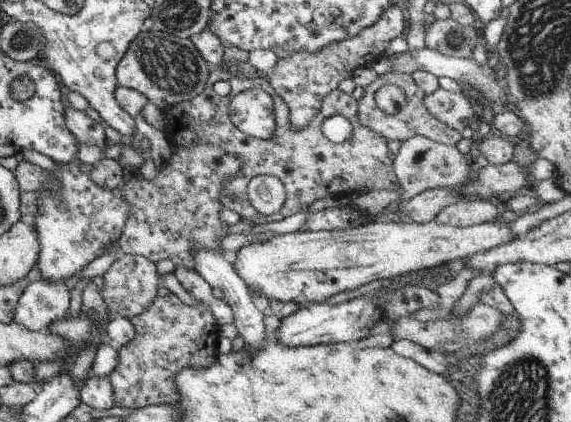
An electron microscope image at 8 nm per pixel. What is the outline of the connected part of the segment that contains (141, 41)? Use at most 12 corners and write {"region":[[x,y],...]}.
{"region":[[139,31],[119,86],[160,111],[193,100],[209,66],[190,39]]}

